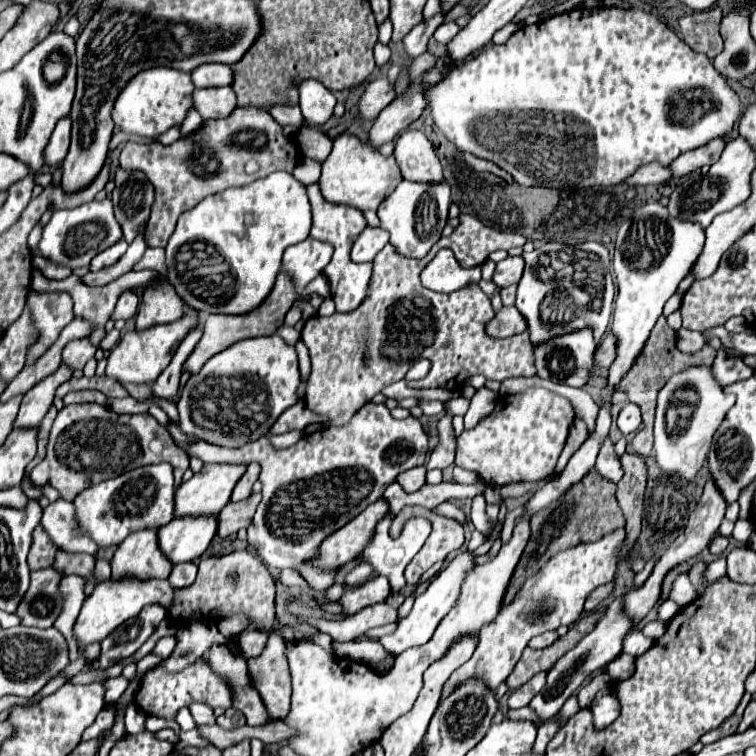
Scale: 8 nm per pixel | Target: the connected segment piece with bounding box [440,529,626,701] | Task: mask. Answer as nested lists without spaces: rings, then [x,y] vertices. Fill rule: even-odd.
[[[618,529],[618,531],[614,531],[614,533],[606,535],[606,537],[602,537],[602,539],[596,541],[596,543],[584,543],[584,545],[576,545],[576,547],[570,547],[570,549],[566,549],[566,551],[556,553],[556,555],[540,569],[540,573],[536,573],[534,577],[530,577],[530,579],[524,583],[524,587],[518,591],[516,599],[514,599],[508,607],[500,609],[498,617],[496,617],[490,625],[484,625],[484,627],[482,627],[480,639],[478,639],[478,645],[476,645],[474,655],[446,681],[446,685],[444,685],[444,689],[442,689],[440,701],[444,701],[444,699],[450,695],[450,691],[454,691],[454,689],[458,687],[458,683],[468,681],[468,679],[478,679],[478,681],[482,681],[484,685],[488,685],[490,689],[496,689],[496,687],[512,673],[512,669],[516,667],[516,663],[518,663],[518,659],[520,659],[520,655],[522,655],[522,651],[524,651],[524,647],[528,645],[528,641],[530,641],[534,635],[540,635],[540,633],[544,633],[544,631],[558,629],[560,625],[568,625],[568,627],[570,627],[572,623],[576,623],[576,621],[580,619],[582,611],[584,611],[584,601],[586,601],[586,597],[588,597],[598,585],[604,585],[604,583],[608,583],[608,581],[614,579],[614,575],[616,575],[616,549],[622,545],[624,535],[626,535],[624,529]]]

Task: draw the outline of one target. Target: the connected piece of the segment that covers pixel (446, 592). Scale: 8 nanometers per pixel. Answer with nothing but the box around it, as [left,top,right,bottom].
[379,549,476,655]

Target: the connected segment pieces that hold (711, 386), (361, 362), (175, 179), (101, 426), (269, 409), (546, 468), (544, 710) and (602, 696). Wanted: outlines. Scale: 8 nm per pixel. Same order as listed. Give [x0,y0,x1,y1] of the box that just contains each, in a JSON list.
[[654,367,734,483],[302,215,536,425],[120,107,300,247],[30,403,190,501],[178,337,298,447],[456,389,574,487],[530,597,632,721],[590,689,620,729]]

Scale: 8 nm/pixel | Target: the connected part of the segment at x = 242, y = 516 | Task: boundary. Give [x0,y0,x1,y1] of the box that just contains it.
[218,493,260,537]

